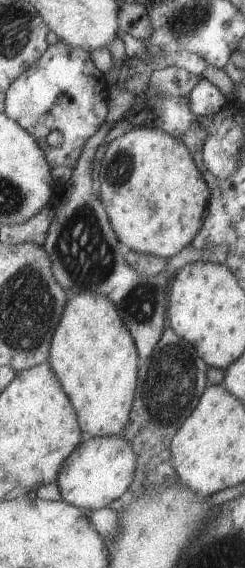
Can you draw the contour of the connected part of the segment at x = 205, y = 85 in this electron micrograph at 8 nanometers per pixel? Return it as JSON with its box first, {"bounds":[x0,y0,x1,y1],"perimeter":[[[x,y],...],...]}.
{"bounds":[188,78,228,117],"perimeter":[[[202,78],[202,81],[193,87],[188,97],[193,114],[202,117],[217,114],[228,100],[228,98],[219,91],[217,86],[205,78]]]}

